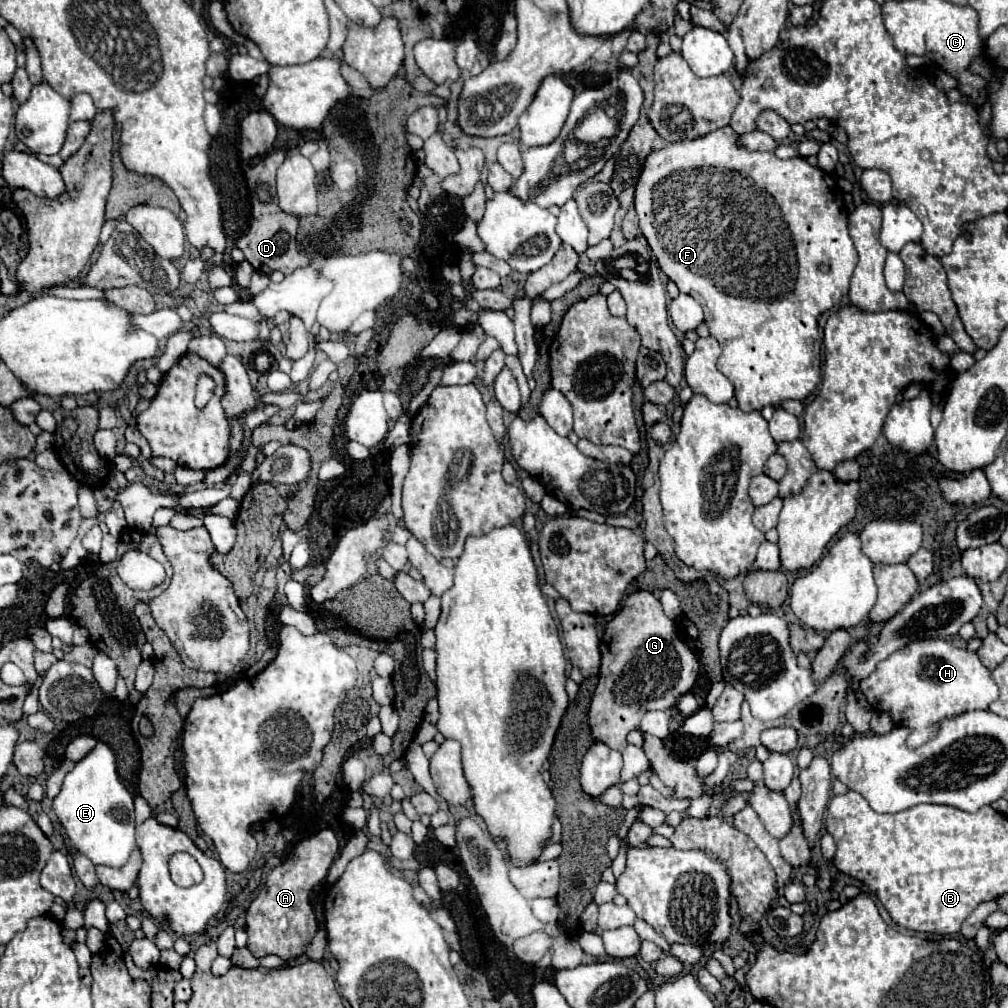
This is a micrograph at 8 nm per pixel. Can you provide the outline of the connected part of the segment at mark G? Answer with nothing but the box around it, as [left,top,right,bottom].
[588,592,698,750]

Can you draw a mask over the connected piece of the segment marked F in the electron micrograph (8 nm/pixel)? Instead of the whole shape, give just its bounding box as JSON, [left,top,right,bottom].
[634,128,858,412]

